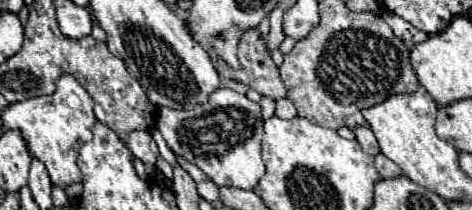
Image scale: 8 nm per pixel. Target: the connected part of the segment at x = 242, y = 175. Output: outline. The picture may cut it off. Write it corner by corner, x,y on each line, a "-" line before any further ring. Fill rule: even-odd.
218,88
210,94
210,100
194,110
156,110
156,128
174,154
184,156
196,164
218,186
236,186
242,190
254,190
264,176
264,162
260,156
260,144
264,136
264,118
260,104
236,94
230,88

